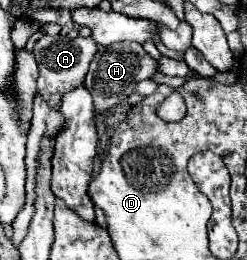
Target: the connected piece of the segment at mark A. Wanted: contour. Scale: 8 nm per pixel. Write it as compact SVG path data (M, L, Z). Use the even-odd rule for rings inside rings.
M43 35L37 43L35 43L35 59L39 65L39 77L37 77L37 95L45 97L45 101L57 109L59 101L63 97L63 93L71 91L75 85L79 85L89 69L89 63L93 61L97 53L97 43L91 37L77 37L77 39L69 39L63 35L51 37L51 35Z

